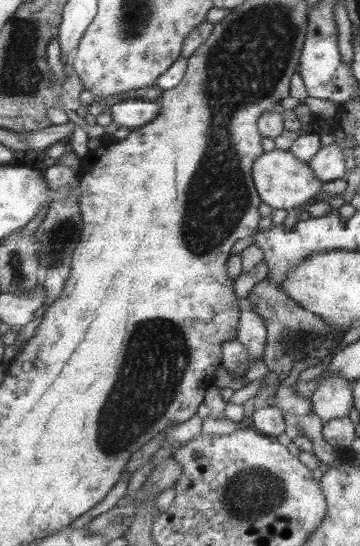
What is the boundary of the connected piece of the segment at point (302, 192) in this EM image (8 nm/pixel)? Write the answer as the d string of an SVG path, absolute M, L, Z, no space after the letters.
M289 151L263 152L263 155L255 159L254 185L258 189L259 199L272 210L283 209L285 211L299 207L311 197L321 193L321 181L315 178L308 163L296 159Z

